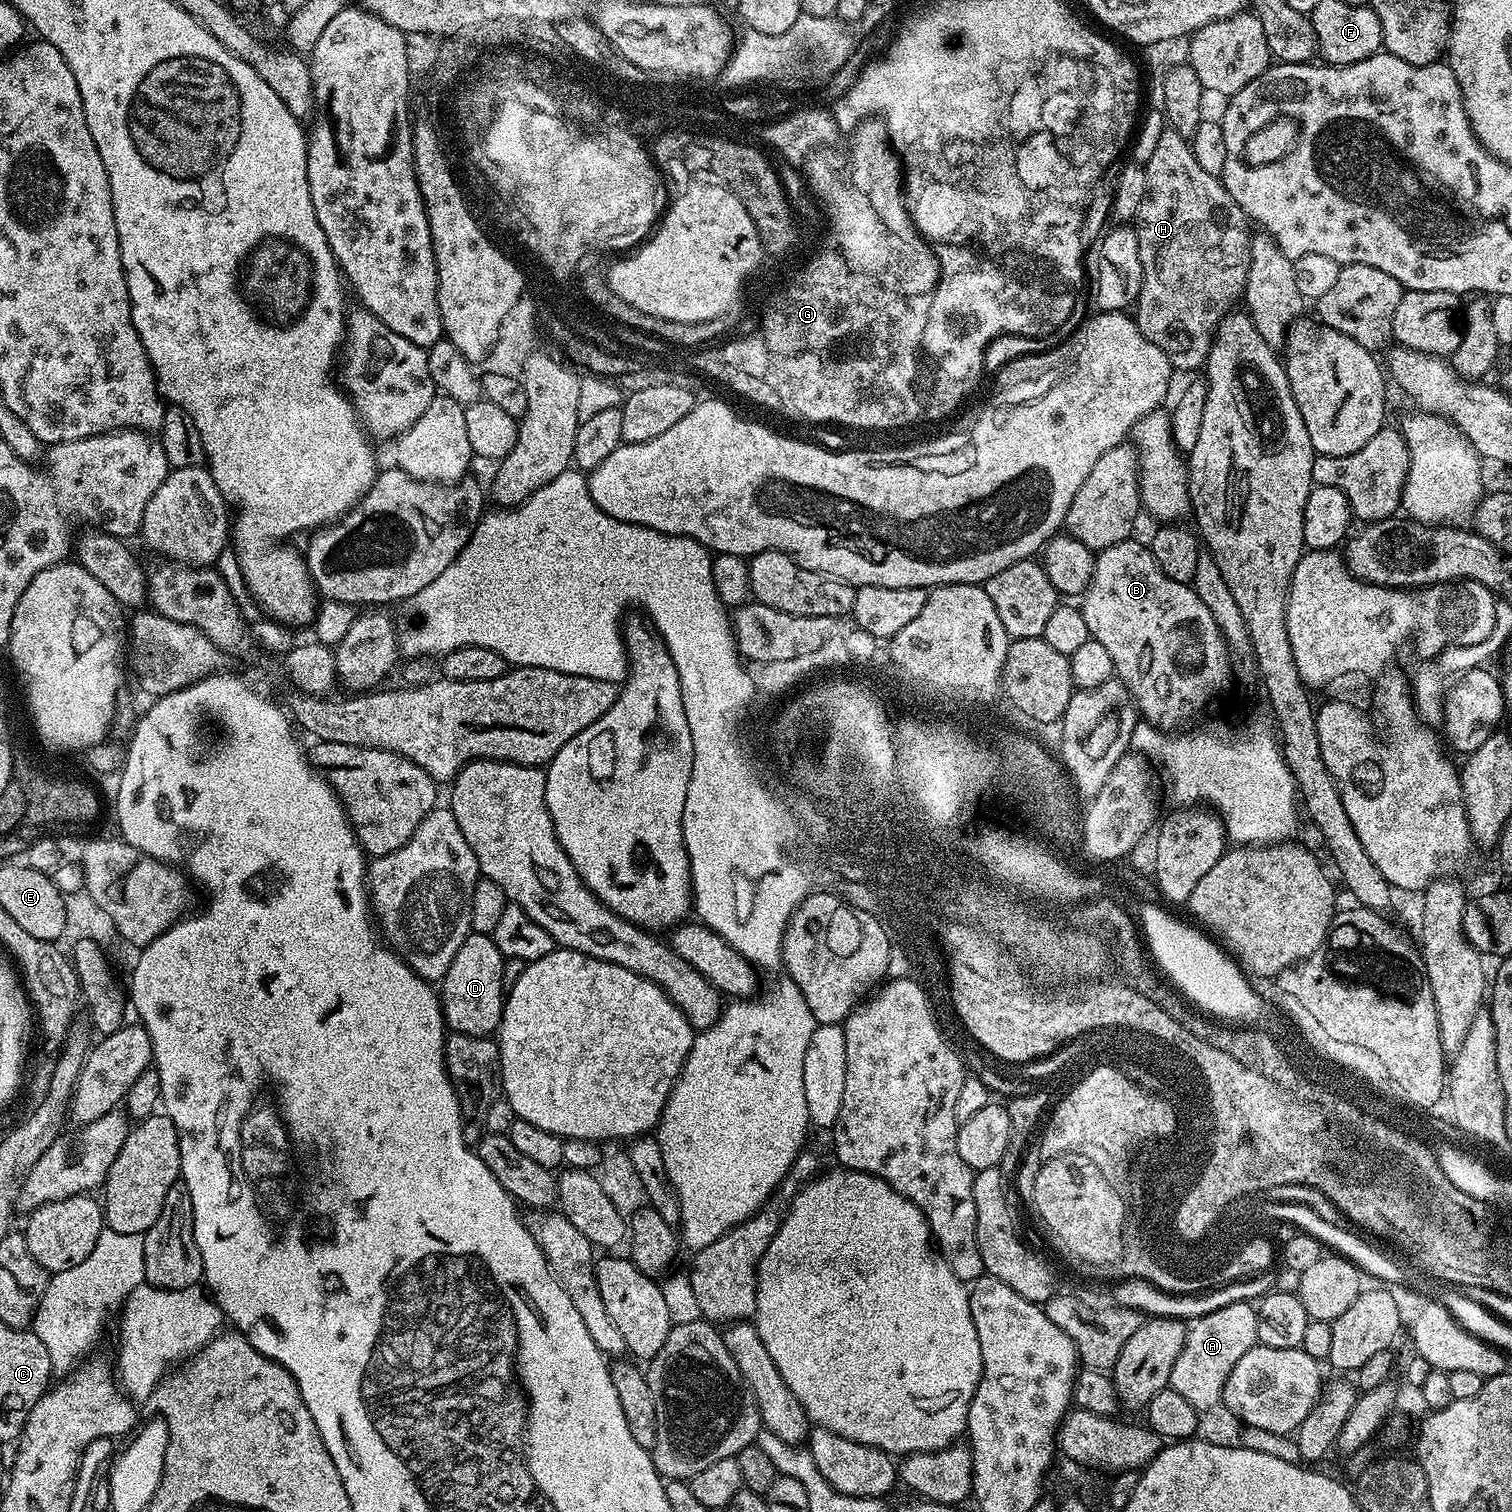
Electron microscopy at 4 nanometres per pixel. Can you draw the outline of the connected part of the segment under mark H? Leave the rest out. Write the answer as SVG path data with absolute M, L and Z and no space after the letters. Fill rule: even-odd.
M1165 127L1162 138L1158 138L1158 143L1154 146L1154 154L1150 154L1147 164L1144 165L1144 173L1146 174L1146 198L1142 198L1142 206L1134 221L1138 238L1138 258L1142 258L1142 290L1134 305L1134 319L1138 330L1142 330L1142 334L1150 338L1150 342L1154 342L1154 346L1158 346L1162 354L1166 354L1166 358L1177 373L1192 372L1195 368L1205 367L1208 351L1212 348L1212 342L1216 338L1216 327L1224 321L1225 316L1233 311L1232 303L1235 300L1237 303L1243 297L1246 274L1250 274L1250 242L1254 232L1250 227L1248 217L1238 206L1238 202L1234 202L1234 198L1230 198L1230 194L1224 189L1221 177L1206 174L1206 170L1198 166L1198 158L1194 158L1190 140L1176 133L1172 127Z

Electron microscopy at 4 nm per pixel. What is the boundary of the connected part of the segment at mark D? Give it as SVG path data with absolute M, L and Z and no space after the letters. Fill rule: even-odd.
M472 932L458 946L450 970L446 970L438 995L444 1007L444 1022L452 1032L471 1036L492 1036L500 1027L504 1013L506 990L502 986L502 966L505 956L500 953L491 935Z

